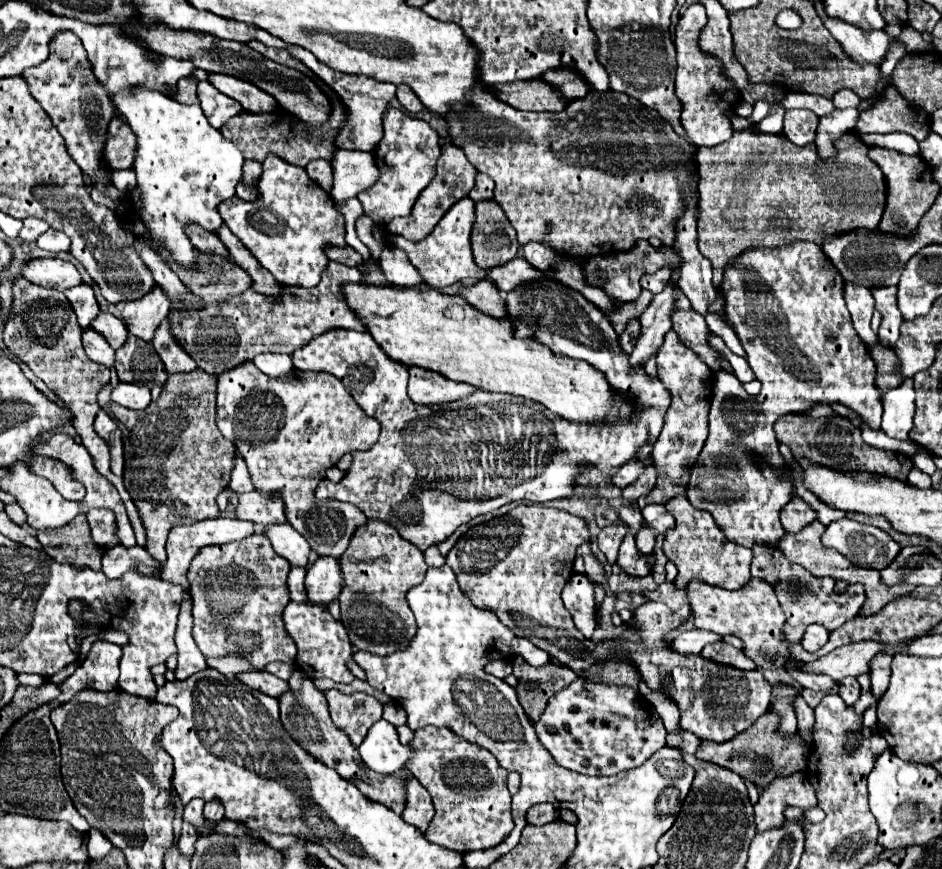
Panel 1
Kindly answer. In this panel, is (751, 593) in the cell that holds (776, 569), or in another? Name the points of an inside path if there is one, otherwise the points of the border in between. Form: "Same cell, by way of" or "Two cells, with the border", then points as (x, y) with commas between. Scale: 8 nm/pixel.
Two cells, with the border (756, 578), (765, 580), (776, 591), (777, 599), (780, 601), (780, 606), (786, 615), (786, 623), (783, 629), (785, 639), (790, 644), (801, 643)

